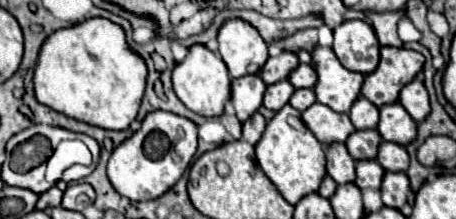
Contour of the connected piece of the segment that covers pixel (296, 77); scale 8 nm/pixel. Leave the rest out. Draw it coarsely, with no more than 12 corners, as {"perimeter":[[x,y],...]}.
{"perimeter":[[299,64],[289,82],[295,88],[313,88],[317,74],[309,64]]}

